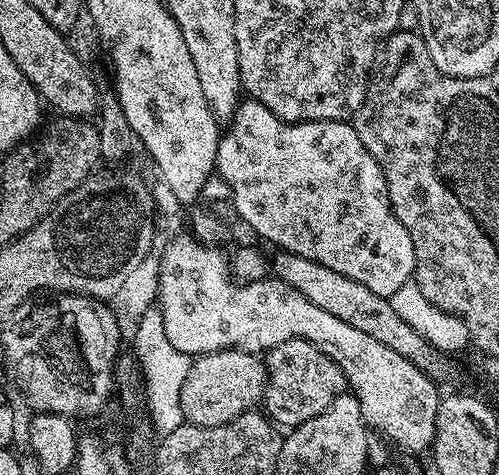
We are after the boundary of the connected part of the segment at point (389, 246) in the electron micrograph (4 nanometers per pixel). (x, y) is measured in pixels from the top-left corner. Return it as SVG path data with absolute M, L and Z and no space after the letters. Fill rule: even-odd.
M253 100L239 101L234 117L230 119L224 133L219 137L214 168L217 177L220 176L226 181L226 186L230 189L230 198L234 201L234 210L242 217L243 224L251 226L264 241L278 246L274 248L281 248L296 256L304 256L308 260L316 260L316 264L324 264L324 268L332 268L332 272L340 272L340 276L348 276L352 280L364 284L364 288L389 299L406 281L413 279L412 236L408 236L408 228L404 228L404 224L400 224L400 220L392 212L392 204L388 200L388 188L380 164L376 164L376 160L368 152L368 148L364 148L364 144L360 144L360 136L349 121L285 122L272 112L268 112L268 108L264 108L264 104Z

